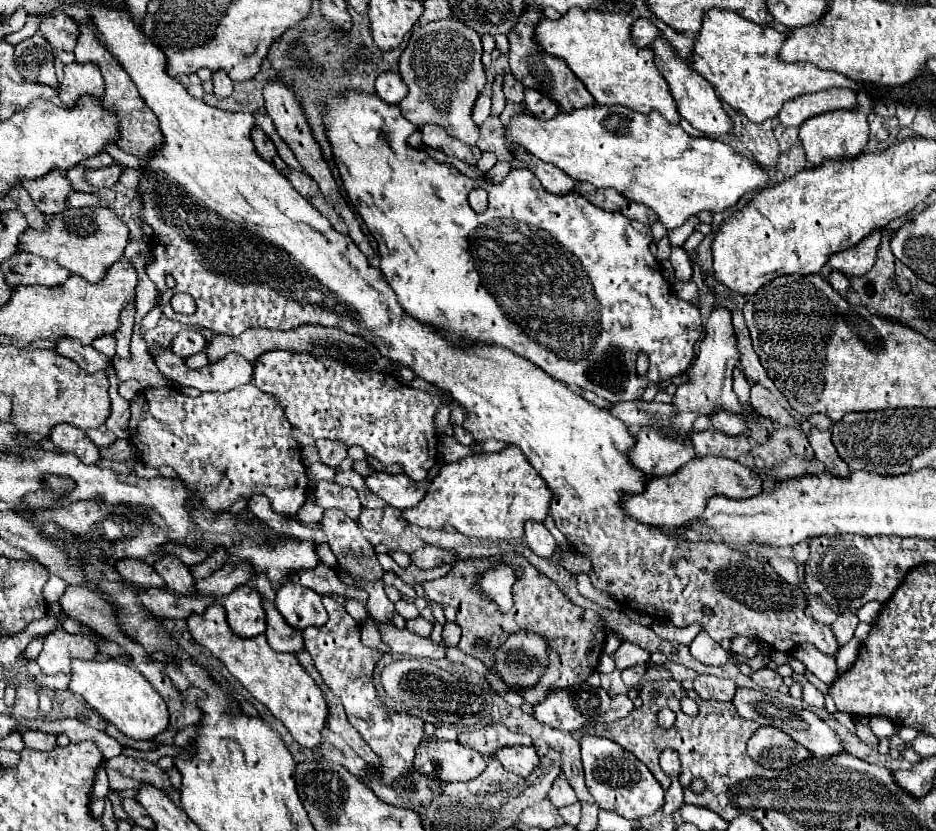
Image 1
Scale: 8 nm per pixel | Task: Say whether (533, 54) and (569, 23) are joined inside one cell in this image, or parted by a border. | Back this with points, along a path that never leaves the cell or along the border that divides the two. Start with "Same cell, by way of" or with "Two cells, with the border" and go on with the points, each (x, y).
Two cells, with the border (545, 18), (540, 20), (536, 28), (537, 41), (546, 52), (562, 57), (570, 65), (572, 72), (582, 80), (588, 92), (594, 97), (595, 103)

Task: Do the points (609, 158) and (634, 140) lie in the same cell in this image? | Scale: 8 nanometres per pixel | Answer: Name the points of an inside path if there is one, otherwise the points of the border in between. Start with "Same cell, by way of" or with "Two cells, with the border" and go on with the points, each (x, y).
Same cell, by way of (616, 144)

